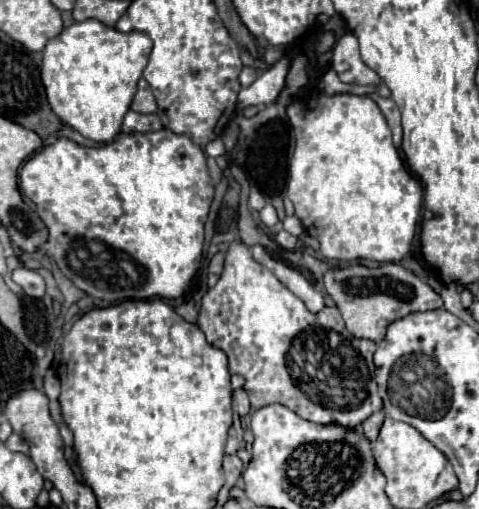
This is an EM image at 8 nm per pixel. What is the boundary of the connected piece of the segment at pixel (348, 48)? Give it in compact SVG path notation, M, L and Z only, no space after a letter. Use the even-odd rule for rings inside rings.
M345 33L333 47L333 69L343 83L379 85L379 75L361 61L359 43L353 33Z

